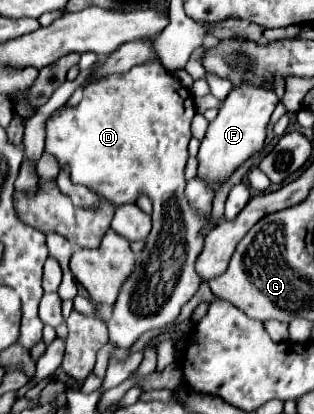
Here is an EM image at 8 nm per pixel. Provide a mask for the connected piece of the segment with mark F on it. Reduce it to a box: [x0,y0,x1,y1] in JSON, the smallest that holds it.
[198,85,278,185]

